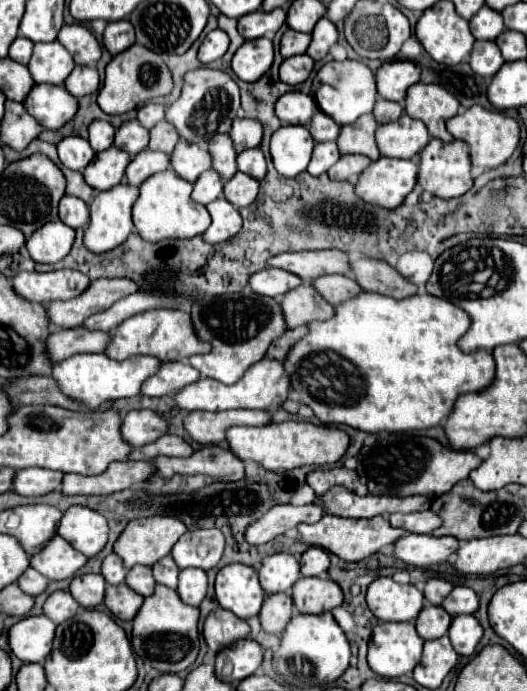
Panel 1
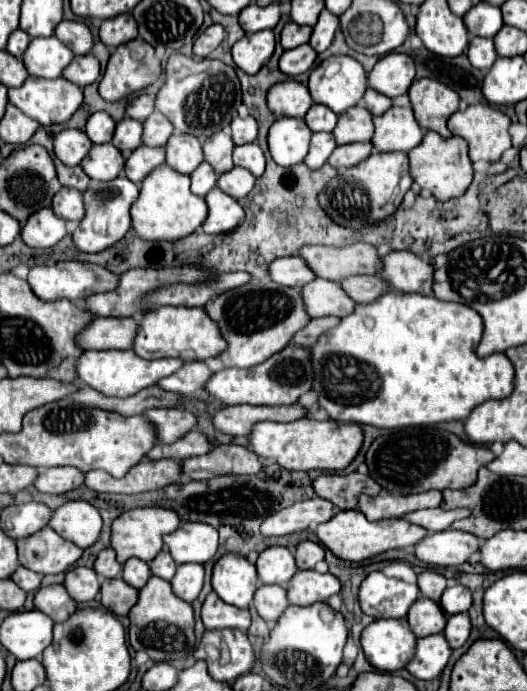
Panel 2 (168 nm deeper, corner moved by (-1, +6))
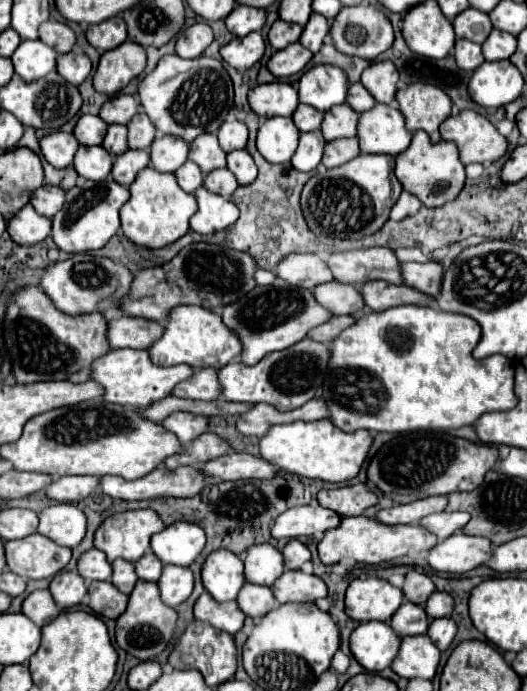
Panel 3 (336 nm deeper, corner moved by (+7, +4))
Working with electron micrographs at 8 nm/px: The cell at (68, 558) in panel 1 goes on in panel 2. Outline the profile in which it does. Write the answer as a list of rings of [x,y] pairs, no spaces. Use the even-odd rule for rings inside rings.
[[[51,527],[37,531],[29,539],[19,539],[17,551],[19,563],[41,575],[67,571],[83,553],[83,549],[57,535]]]

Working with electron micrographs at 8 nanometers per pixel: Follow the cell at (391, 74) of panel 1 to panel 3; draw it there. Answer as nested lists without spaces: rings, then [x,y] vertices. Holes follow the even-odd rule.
[[[373,61],[369,69],[361,75],[363,87],[375,97],[377,103],[393,105],[395,103],[395,93],[397,93],[397,81],[399,73],[393,65],[393,61]]]

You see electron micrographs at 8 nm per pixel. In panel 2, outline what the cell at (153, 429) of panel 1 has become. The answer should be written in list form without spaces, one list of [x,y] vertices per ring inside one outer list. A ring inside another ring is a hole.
[[[149,409],[145,415],[157,427],[159,443],[175,443],[197,425],[197,417],[185,409]]]

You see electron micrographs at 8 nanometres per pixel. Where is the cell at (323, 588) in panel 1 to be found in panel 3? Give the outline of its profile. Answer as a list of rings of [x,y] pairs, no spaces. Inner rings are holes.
[[[285,571],[271,589],[279,603],[311,603],[319,597],[327,597],[327,585],[317,575],[303,571]]]

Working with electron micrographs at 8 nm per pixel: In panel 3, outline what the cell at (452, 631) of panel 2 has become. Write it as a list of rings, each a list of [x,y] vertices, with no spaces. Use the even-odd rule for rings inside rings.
[[[449,617],[433,619],[433,623],[429,625],[429,631],[427,631],[427,635],[429,635],[431,641],[437,645],[439,651],[445,651],[445,649],[451,645],[455,633],[457,633],[457,625],[455,625],[455,621],[449,619]]]

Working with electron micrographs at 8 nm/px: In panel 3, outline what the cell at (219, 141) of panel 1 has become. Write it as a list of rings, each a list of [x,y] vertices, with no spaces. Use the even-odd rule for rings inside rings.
[[[201,133],[201,137],[197,137],[197,141],[191,143],[189,159],[195,161],[205,175],[215,169],[223,169],[227,165],[225,151],[219,147],[217,137],[211,133]]]

